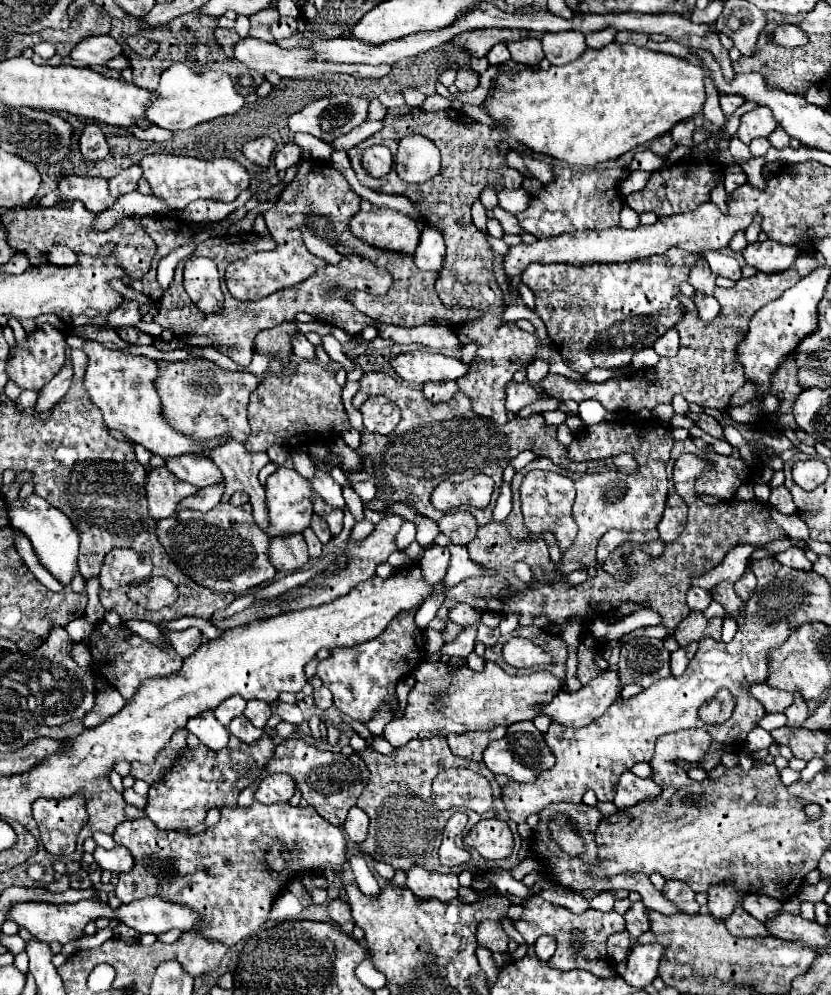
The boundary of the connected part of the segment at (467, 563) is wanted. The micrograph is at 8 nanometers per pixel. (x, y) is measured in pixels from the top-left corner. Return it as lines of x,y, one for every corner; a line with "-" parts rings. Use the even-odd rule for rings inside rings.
449,545
449,551
451,551
451,563
449,563
449,571
443,579
449,587
461,583
465,577
469,579
469,577
477,577
477,575
483,575
483,573
493,573
493,569
479,567
477,563
473,563
469,559
465,545

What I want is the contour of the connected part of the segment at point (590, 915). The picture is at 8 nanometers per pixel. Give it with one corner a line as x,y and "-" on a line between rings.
539,895
531,897
525,901
525,911
519,921
515,921
515,927
523,935
527,945
533,945
541,935
553,935
557,939
557,951
549,959
549,965
561,971
571,971
571,969
585,969
593,973
599,979
611,979
617,975
615,965
607,957
607,939
613,933
625,931
625,921
619,913
609,911
585,911
581,915
571,913
569,909
561,905
553,905
543,901

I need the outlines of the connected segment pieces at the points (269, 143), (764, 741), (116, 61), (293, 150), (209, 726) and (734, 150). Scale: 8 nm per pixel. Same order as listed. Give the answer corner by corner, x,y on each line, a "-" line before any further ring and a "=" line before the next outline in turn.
259,137
259,139
253,139
253,141
243,145
243,155
247,159
251,159
253,163
261,165
261,167
267,167
275,147
277,147
275,139
271,139
271,137
=
755,727
755,729
749,733
749,737
747,737
747,747
749,747
751,751
769,749
771,743
773,743
773,737
771,737
765,729
761,729
761,727
=
117,55
117,57
113,57
113,59
109,59
107,63
105,63
105,67
109,69
109,71
117,71
117,73
121,73
125,67
129,67
129,59
127,59
127,55
=
295,143
283,145
277,153
275,153
275,169
277,171
287,171
289,167
297,165
297,161
301,159
301,147
=
205,711
197,717
191,717
187,723
189,733
193,733
195,737
199,737
199,741
203,745
207,745
211,751
221,751
227,747
229,741
229,731
227,727
223,727
213,711
=
734,136
729,141
729,151
736,162
748,161
752,158
749,147

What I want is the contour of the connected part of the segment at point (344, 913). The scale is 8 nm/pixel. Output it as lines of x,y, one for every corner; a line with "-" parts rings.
343,897
331,899
331,901
327,903
327,913
329,913
331,921
333,921
335,925
339,925
347,935
353,933
355,923
353,923
353,917
351,917
351,913
349,913
349,905
347,905
347,901
345,901

